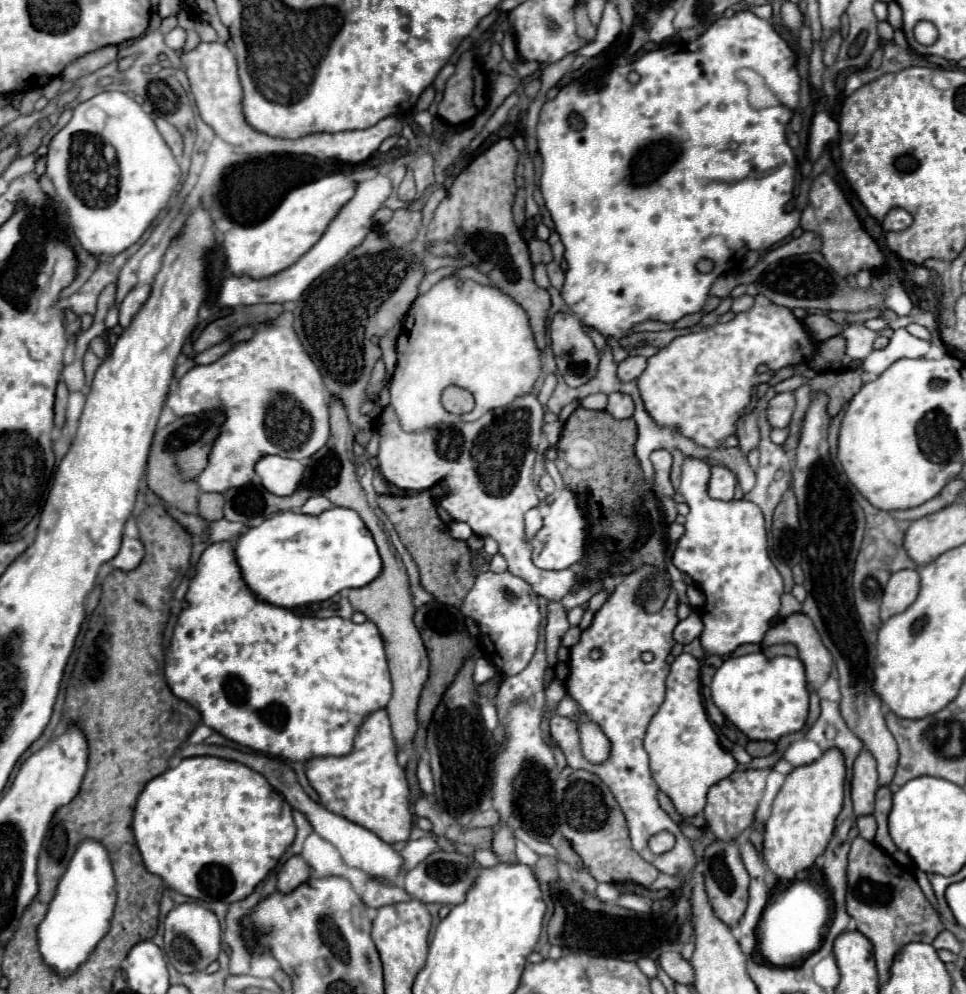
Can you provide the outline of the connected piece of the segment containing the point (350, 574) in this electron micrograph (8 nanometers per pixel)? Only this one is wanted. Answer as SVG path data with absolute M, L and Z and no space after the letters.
M345 507L319 515L275 513L237 539L235 559L251 593L285 609L325 601L345 587L365 587L381 571L381 557L369 529L353 509Z

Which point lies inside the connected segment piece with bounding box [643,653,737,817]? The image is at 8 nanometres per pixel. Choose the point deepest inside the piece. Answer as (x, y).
(686, 759)

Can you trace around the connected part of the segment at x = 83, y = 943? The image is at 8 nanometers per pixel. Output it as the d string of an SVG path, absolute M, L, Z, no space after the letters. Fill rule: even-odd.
M83 839L77 845L67 871L57 883L45 919L37 925L37 945L43 963L59 977L75 973L95 951L95 945L99 945L99 941L107 935L115 901L115 875L107 849L95 839Z

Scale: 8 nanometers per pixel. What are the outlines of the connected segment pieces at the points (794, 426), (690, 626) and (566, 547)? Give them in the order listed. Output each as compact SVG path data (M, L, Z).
M805 383L801 385L797 391L795 391L795 399L797 399L797 407L795 407L795 413L793 413L793 421L791 421L791 435L789 439L783 443L785 449L795 449L797 447L797 439L799 439L799 429L801 429L801 421L803 421L803 415L811 403L811 387Z
M693 611L687 619L683 619L683 621L675 627L673 635L675 635L675 641L679 641L679 643L685 645L685 643L691 643L693 639L697 639L697 637L701 635L701 631L703 631L701 615Z
M563 489L557 493L555 501L547 507L543 517L543 527L531 539L533 545L533 563L537 567L571 567L573 563L585 557L585 543L587 543L587 527L589 517L581 511L577 495L571 489Z

